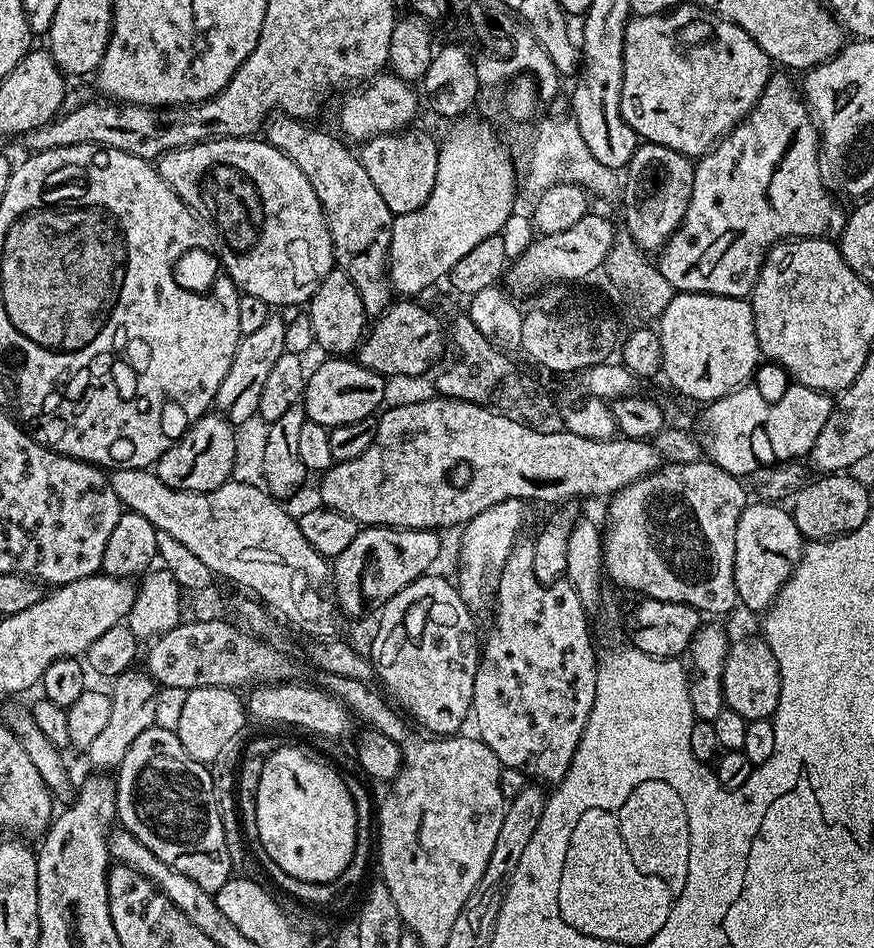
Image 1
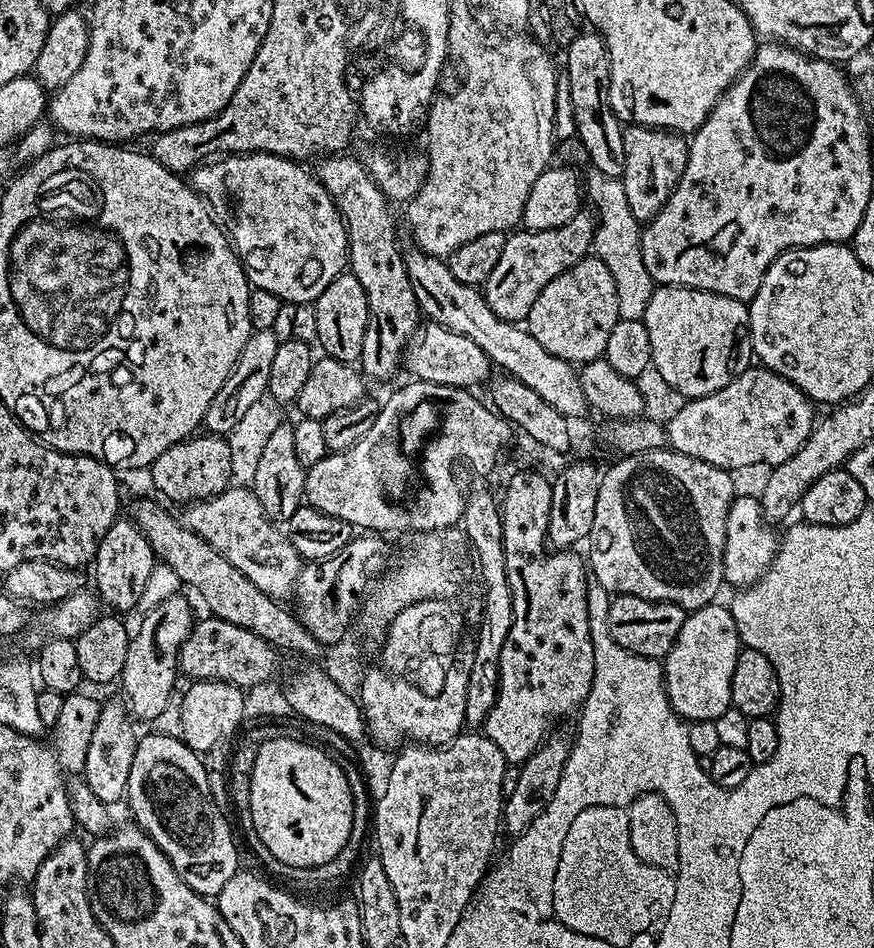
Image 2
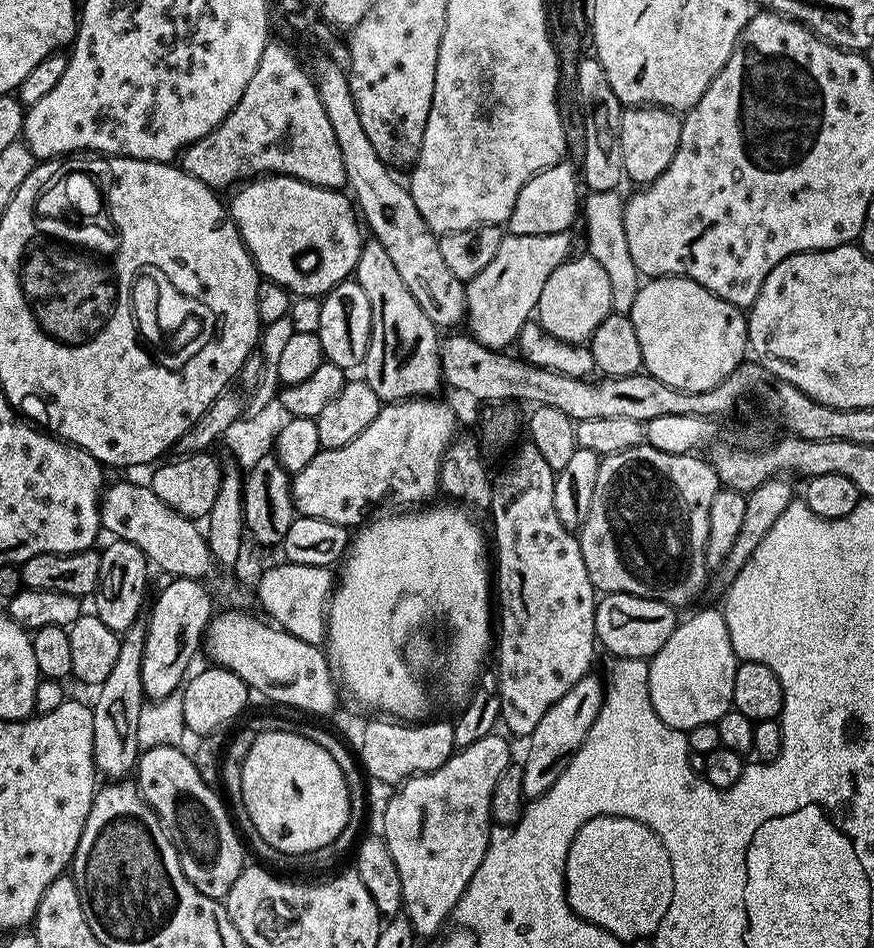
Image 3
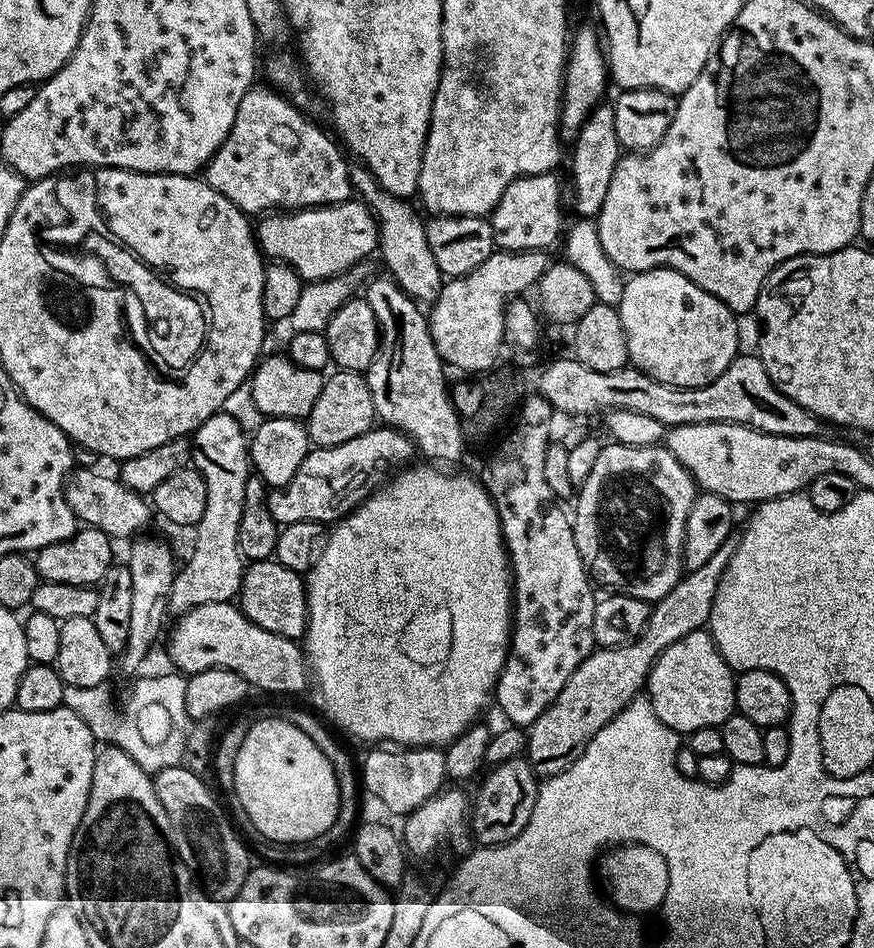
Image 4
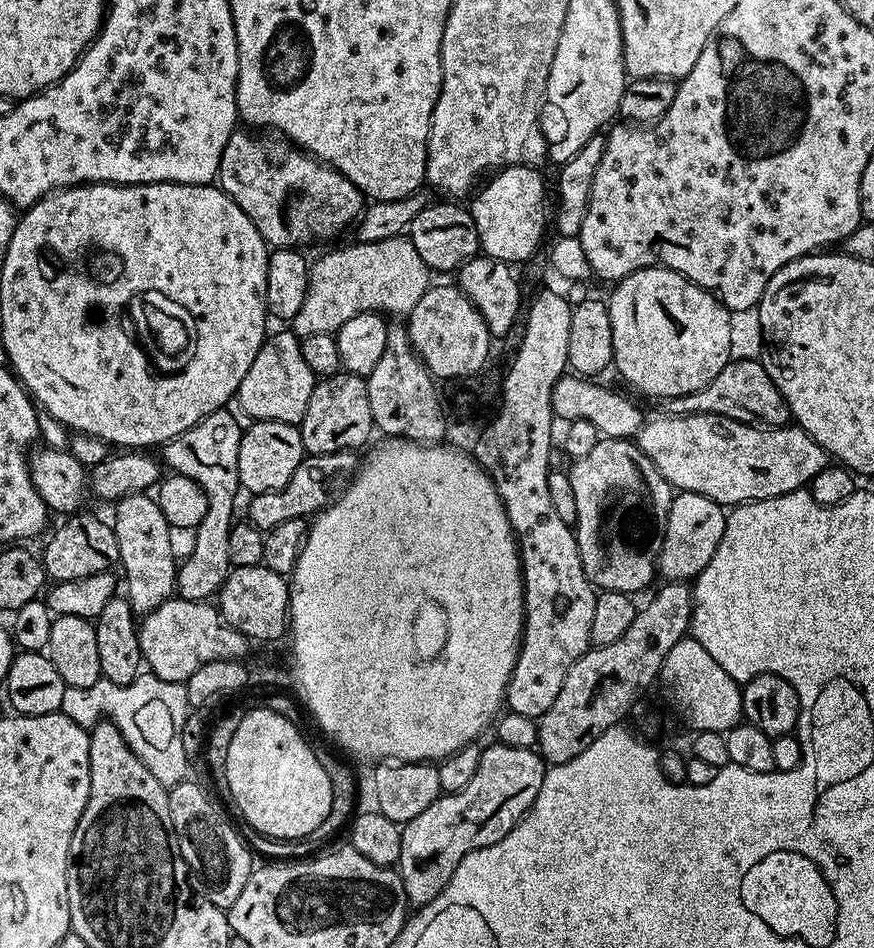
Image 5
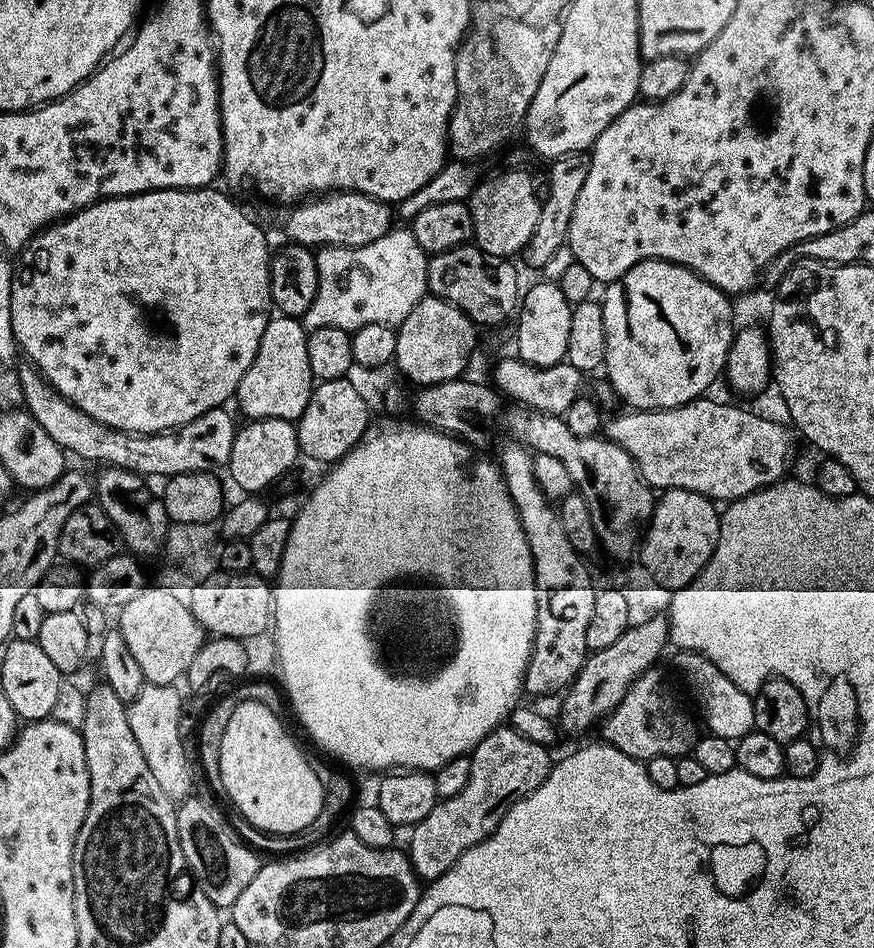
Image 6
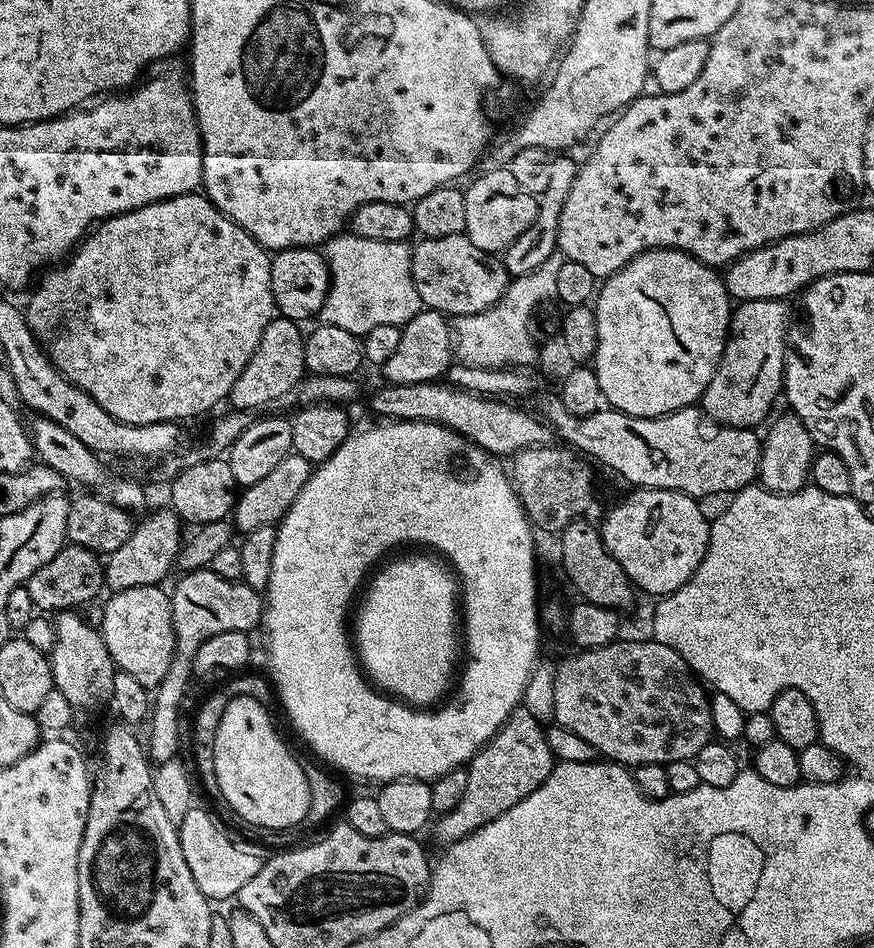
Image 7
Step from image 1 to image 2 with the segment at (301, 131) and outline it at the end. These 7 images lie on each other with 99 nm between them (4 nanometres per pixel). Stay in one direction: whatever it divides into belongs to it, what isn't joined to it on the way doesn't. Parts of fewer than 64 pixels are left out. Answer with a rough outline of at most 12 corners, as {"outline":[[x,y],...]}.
{"outline":[[323,157],[368,303],[358,364],[401,371],[422,324],[389,201],[365,163]]}

